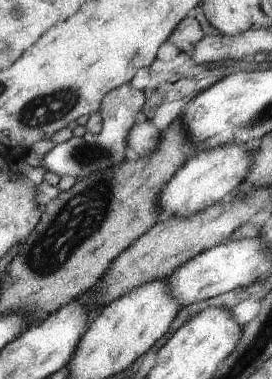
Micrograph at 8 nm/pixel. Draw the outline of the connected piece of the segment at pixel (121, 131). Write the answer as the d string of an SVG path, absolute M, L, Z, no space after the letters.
M130 83L121 84L117 88L113 88L103 96L101 104L97 108L97 114L101 116L102 128L97 136L86 135L81 138L78 143L61 142L57 144L41 158L40 166L47 172L53 172L58 177L68 175L75 180L79 180L97 172L97 170L105 170L113 164L119 164L124 160L123 150L125 150L125 136L131 130L131 126L135 124L135 115L141 111L144 104L144 95L141 90L135 90Z

